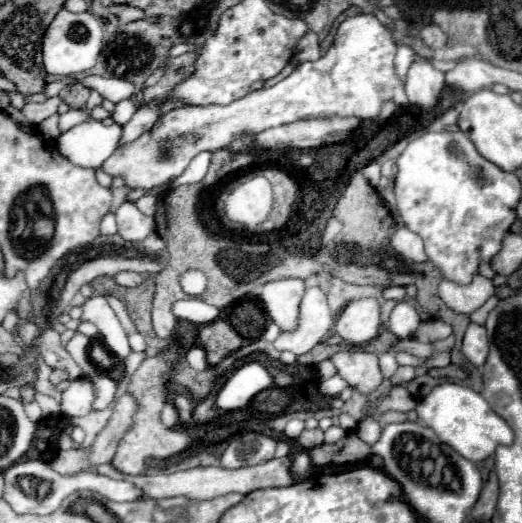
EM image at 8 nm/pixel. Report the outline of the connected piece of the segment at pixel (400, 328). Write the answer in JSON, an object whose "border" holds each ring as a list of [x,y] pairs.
{"border":[[[403,300],[393,308],[387,322],[387,330],[393,332],[397,338],[411,338],[419,324],[421,324],[421,318],[417,310],[409,302]]]}

